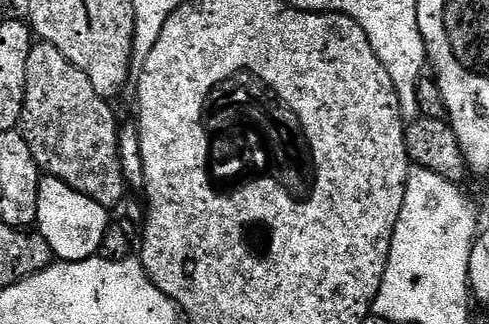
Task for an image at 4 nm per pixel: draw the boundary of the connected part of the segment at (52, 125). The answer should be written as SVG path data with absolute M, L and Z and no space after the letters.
M36 43L33 48L33 72L34 74L28 75L27 77L27 89L24 92L23 102L23 113L20 116L20 122L18 127L23 130L23 140L25 148L30 153L30 159L40 164L42 171L48 176L56 176L59 179L63 179L69 187L75 188L79 192L83 192L88 196L91 201L96 205L99 204L103 208L115 208L123 200L123 191L126 190L127 184L123 181L123 164L119 161L119 128L115 125L115 116L111 113L112 105L108 101L104 100L103 97L97 94L97 90L93 90L93 82L89 82L89 78L86 74L75 68L74 64L69 62L67 58L54 45L46 43Z

